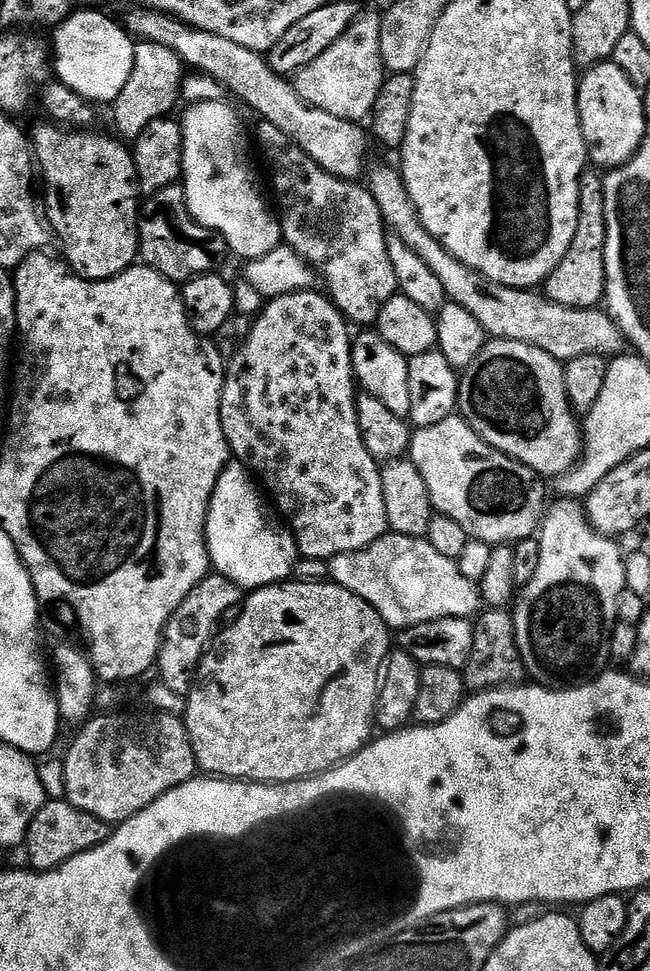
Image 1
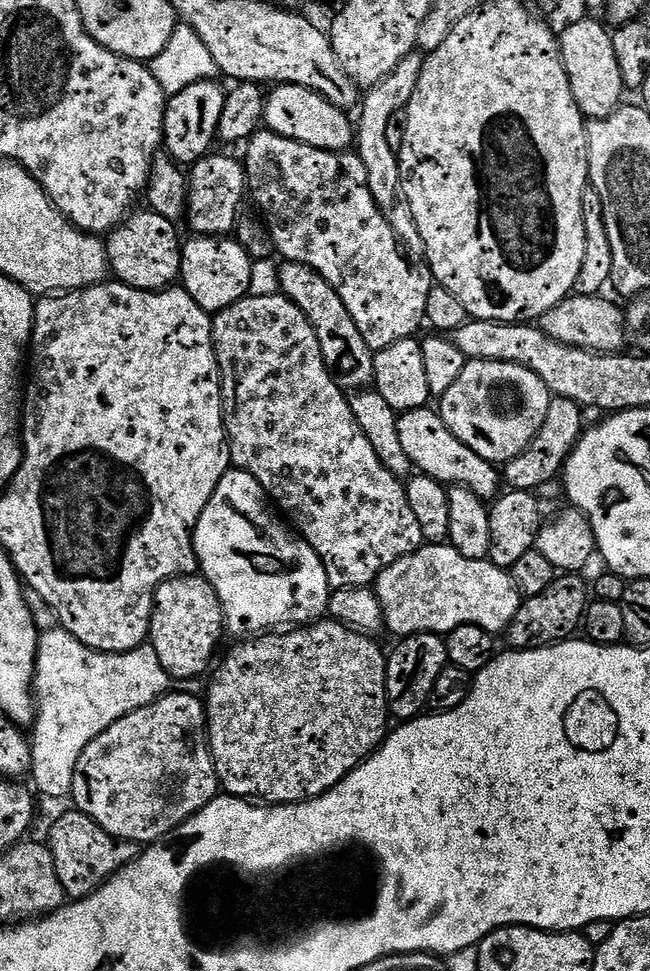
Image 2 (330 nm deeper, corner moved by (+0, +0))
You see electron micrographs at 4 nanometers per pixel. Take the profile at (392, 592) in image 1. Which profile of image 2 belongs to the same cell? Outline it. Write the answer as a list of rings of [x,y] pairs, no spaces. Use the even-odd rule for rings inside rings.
[[[428,542],[409,556],[399,556],[374,581],[374,591],[384,615],[385,629],[389,633],[392,631],[396,638],[416,636],[420,632],[447,634],[463,624],[478,626],[493,634],[503,633],[522,603],[522,597],[505,569],[489,559],[462,558],[462,554],[458,554],[448,542]]]

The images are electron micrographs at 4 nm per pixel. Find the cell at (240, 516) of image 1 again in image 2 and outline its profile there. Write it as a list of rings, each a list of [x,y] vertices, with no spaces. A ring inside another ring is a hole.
[[[233,467],[231,470],[225,472],[222,479],[218,482],[218,486],[214,490],[210,502],[202,510],[202,514],[193,528],[191,551],[195,563],[197,560],[201,568],[199,568],[199,571],[202,573],[204,579],[211,582],[215,594],[220,600],[220,605],[223,607],[224,622],[227,631],[229,633],[233,632],[236,636],[240,636],[236,638],[255,638],[261,634],[271,633],[273,630],[283,629],[285,626],[307,626],[313,622],[319,621],[321,617],[327,613],[330,585],[328,582],[328,575],[322,566],[319,554],[317,554],[303,538],[297,535],[295,531],[290,530],[287,523],[284,523],[285,525],[280,524],[279,519],[281,520],[281,517],[274,511],[273,505],[269,501],[268,494],[264,491],[262,485],[256,483],[256,479],[252,477],[249,472],[243,472],[241,468]]]

